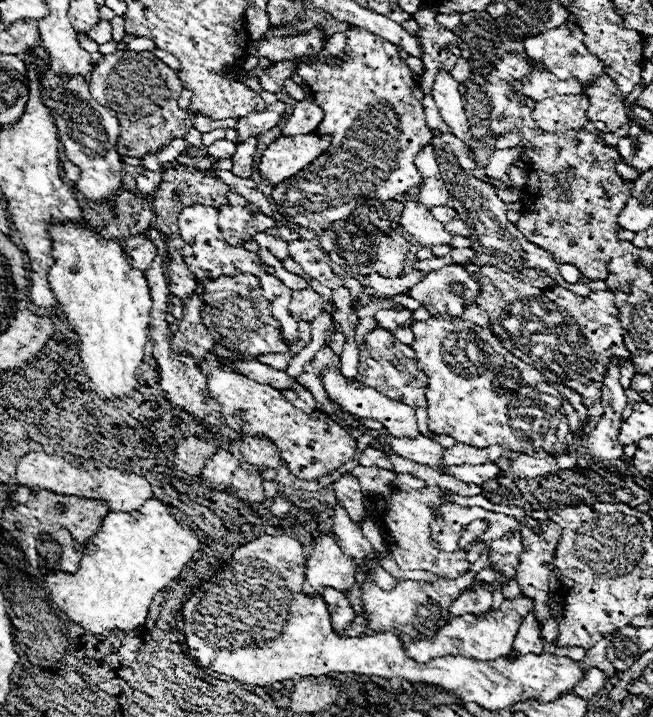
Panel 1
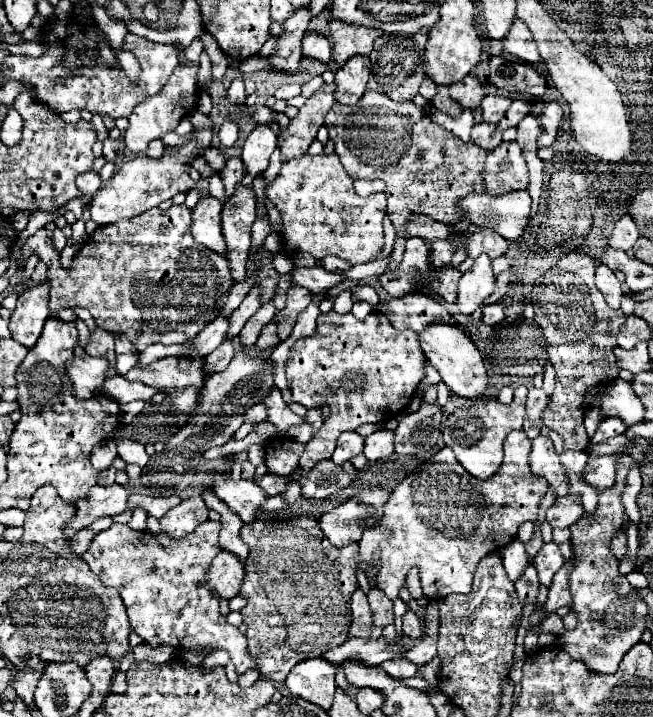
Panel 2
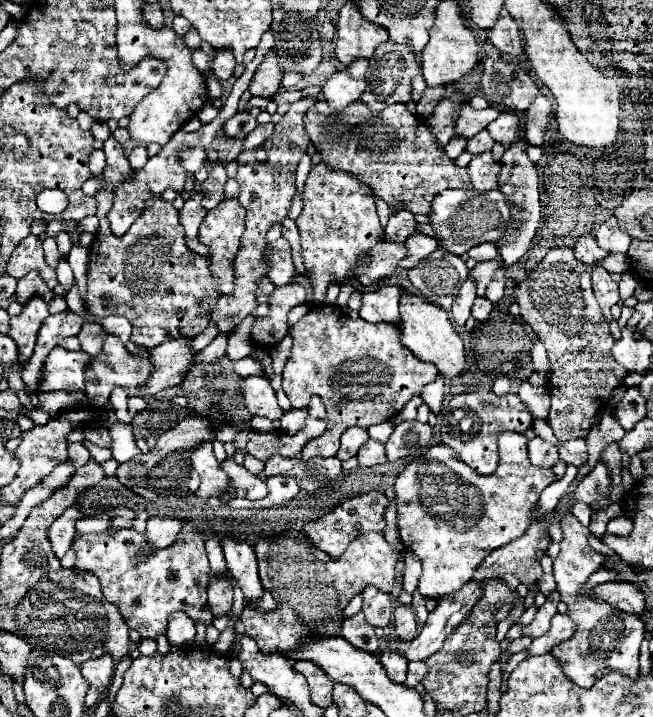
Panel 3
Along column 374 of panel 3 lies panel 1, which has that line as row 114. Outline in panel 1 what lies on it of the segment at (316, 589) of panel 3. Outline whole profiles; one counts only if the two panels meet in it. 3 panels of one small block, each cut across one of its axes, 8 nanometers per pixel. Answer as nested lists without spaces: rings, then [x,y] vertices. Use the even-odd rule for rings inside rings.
[[[585,94],[578,96],[574,95],[556,95],[548,100],[542,100],[536,104],[534,108],[534,122],[538,128],[542,130],[548,130],[548,132],[556,132],[556,134],[562,134],[562,132],[568,132],[568,130],[580,130],[588,122],[588,114],[586,114],[590,103],[588,97]]]

